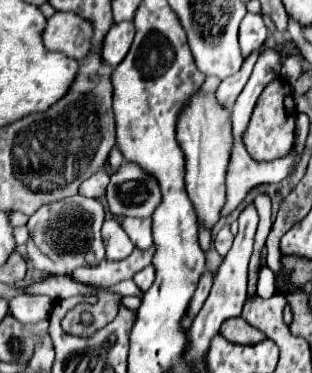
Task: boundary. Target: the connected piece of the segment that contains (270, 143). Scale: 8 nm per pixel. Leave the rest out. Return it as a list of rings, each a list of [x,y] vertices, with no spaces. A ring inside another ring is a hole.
[[[277,79],[265,87],[261,97],[257,99],[257,105],[253,109],[253,115],[249,119],[249,125],[245,129],[243,145],[249,151],[249,155],[255,161],[273,161],[279,157],[285,157],[293,149],[295,141],[295,103],[293,93],[287,81]]]

